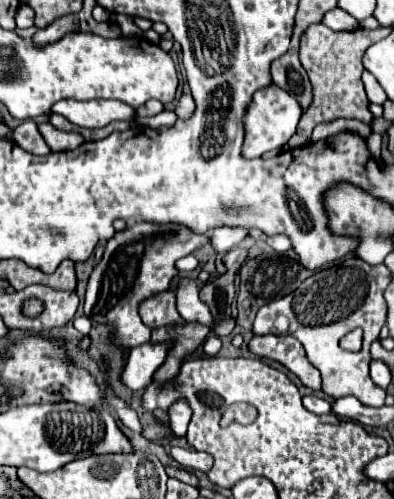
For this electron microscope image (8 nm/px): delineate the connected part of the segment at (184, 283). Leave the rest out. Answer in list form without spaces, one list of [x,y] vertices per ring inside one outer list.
[[[181,278],[175,288],[177,296],[177,312],[185,322],[199,322],[211,324],[211,312],[205,302],[199,300],[199,286],[191,278]]]

